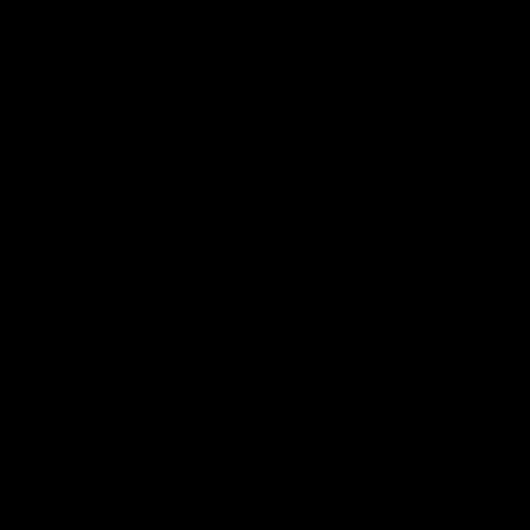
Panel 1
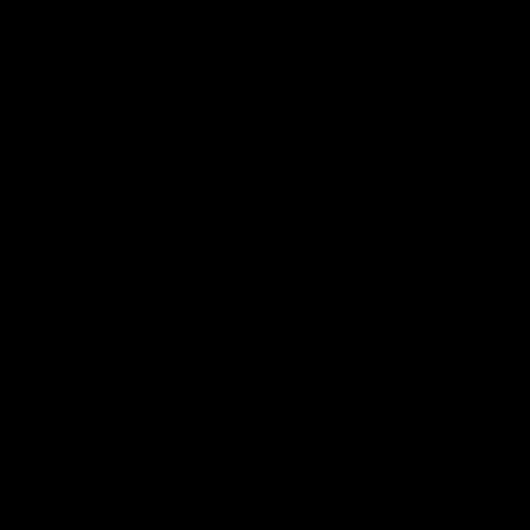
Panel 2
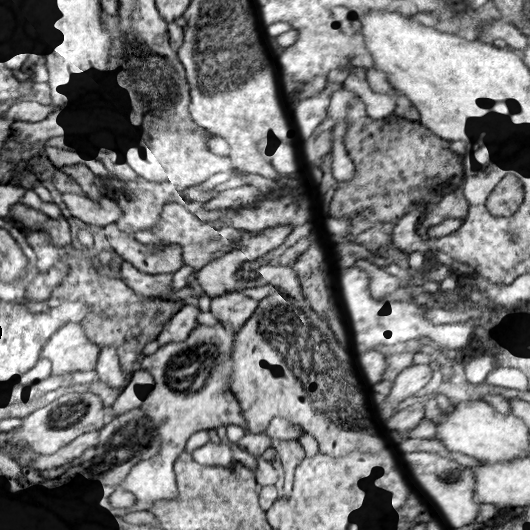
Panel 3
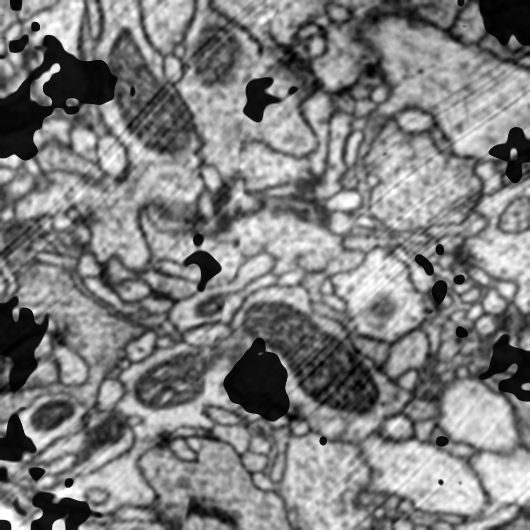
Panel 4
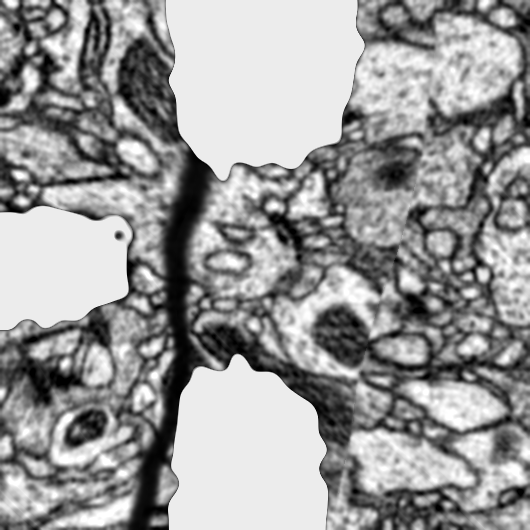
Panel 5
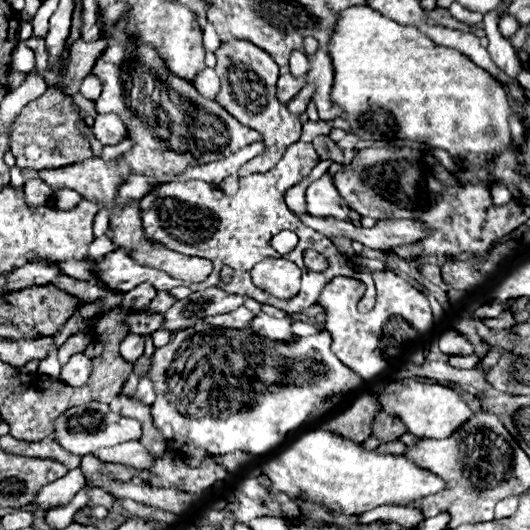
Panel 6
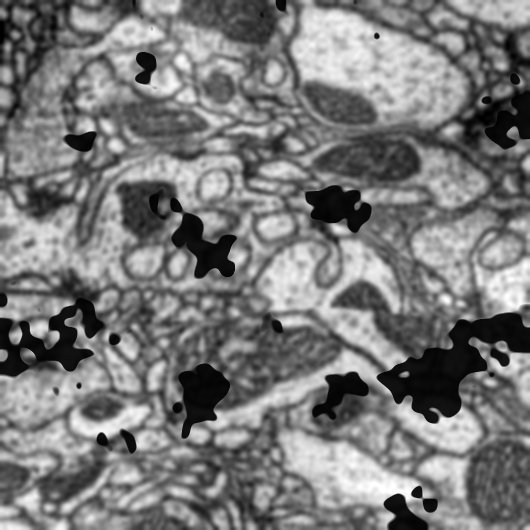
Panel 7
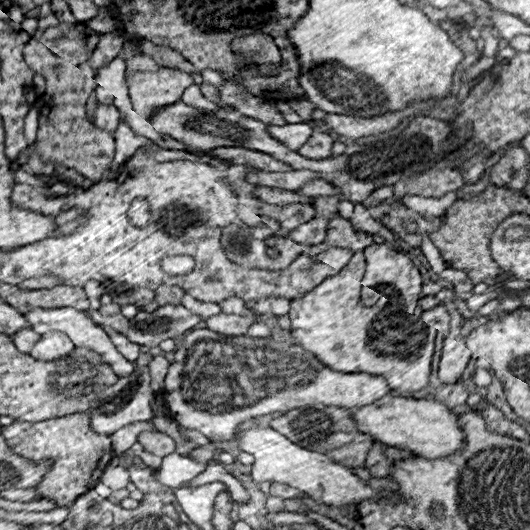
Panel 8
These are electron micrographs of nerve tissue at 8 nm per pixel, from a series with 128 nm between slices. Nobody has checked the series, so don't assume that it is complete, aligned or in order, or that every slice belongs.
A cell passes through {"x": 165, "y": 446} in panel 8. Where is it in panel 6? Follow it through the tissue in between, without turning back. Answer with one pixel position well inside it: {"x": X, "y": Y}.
{"x": 131, "y": 454}

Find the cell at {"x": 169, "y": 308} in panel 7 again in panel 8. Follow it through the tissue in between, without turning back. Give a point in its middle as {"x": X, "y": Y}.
{"x": 148, "y": 329}

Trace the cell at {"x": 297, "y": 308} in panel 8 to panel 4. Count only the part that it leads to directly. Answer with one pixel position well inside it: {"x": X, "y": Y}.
{"x": 382, "y": 303}

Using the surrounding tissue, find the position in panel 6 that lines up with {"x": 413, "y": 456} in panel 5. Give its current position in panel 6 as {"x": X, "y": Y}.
{"x": 401, "y": 469}

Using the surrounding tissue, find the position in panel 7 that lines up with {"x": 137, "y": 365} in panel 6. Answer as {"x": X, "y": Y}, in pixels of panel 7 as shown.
{"x": 138, "y": 361}

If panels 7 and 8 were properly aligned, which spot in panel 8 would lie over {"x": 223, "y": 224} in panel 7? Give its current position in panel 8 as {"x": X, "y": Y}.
{"x": 266, "y": 251}

